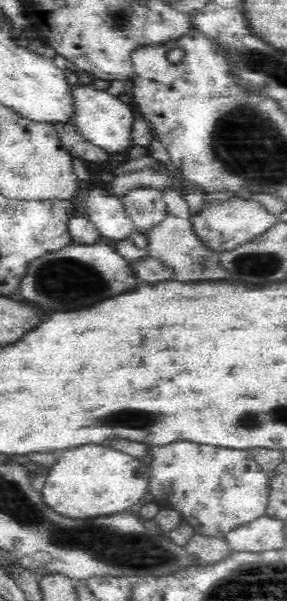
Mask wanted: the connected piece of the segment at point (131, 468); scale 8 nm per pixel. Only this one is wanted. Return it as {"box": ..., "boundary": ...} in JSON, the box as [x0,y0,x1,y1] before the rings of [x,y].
{"box":[40,447,150,520],"boundary":[[[83,447],[74,451],[61,452],[56,464],[46,474],[46,484],[40,490],[40,494],[47,510],[59,515],[59,518],[89,520],[135,510],[149,482],[150,469],[147,461],[135,459],[127,453],[112,450],[110,447]]]}

